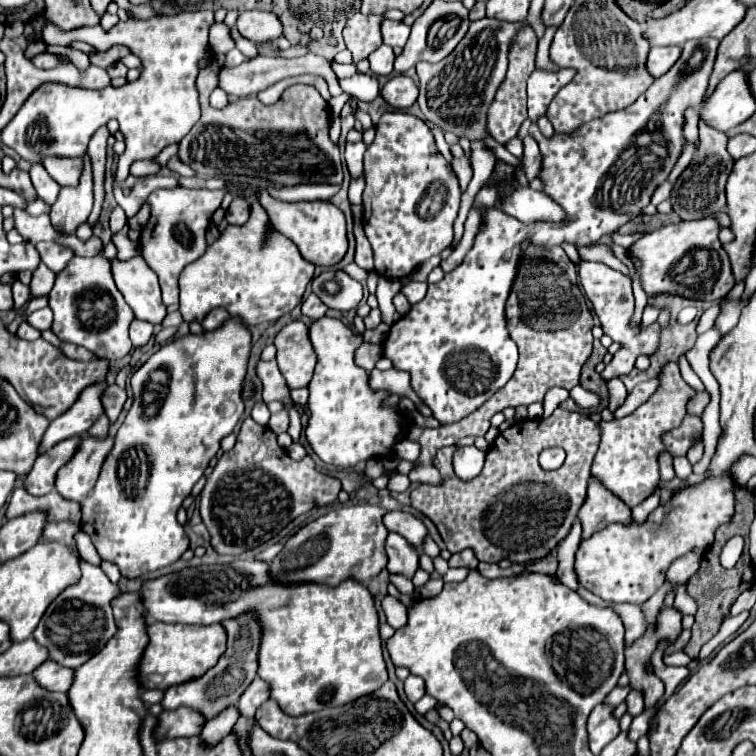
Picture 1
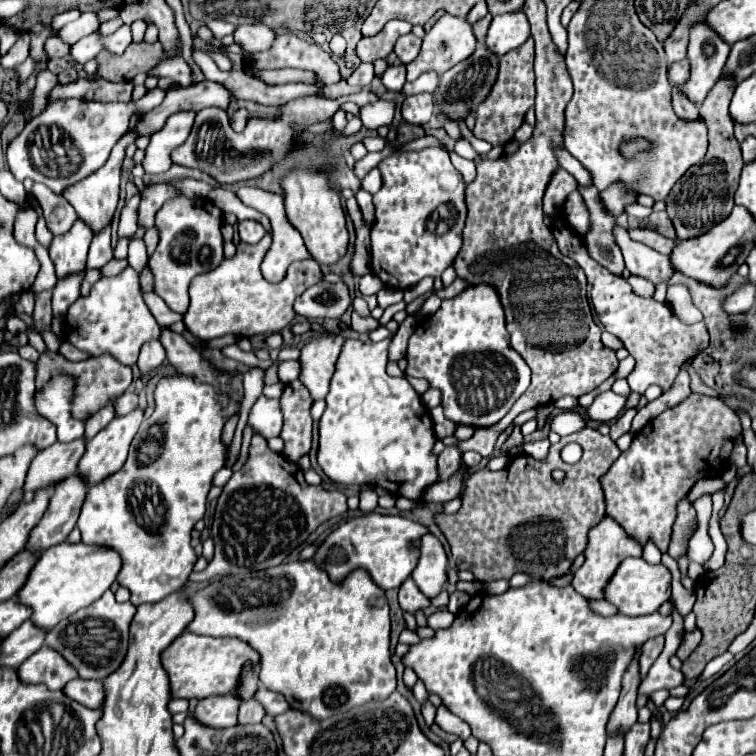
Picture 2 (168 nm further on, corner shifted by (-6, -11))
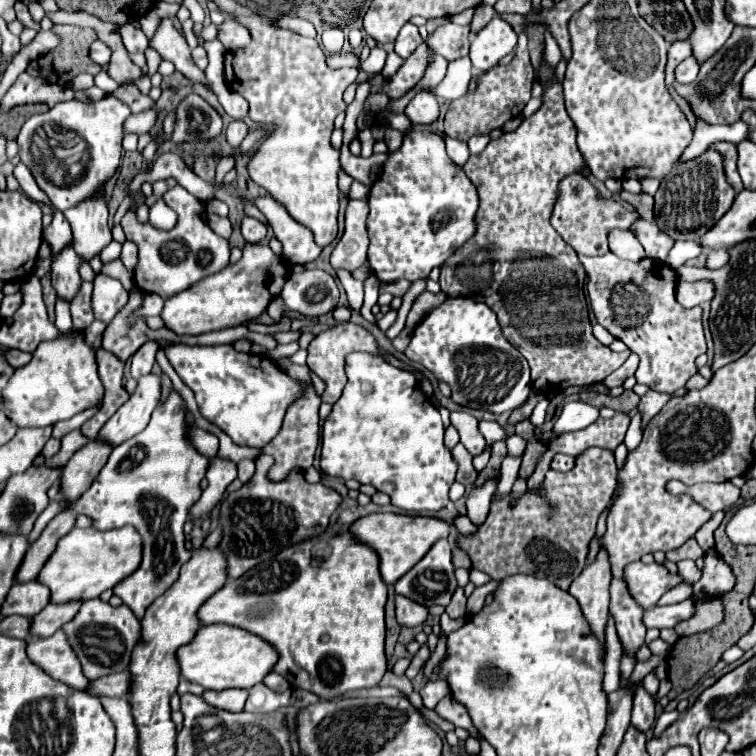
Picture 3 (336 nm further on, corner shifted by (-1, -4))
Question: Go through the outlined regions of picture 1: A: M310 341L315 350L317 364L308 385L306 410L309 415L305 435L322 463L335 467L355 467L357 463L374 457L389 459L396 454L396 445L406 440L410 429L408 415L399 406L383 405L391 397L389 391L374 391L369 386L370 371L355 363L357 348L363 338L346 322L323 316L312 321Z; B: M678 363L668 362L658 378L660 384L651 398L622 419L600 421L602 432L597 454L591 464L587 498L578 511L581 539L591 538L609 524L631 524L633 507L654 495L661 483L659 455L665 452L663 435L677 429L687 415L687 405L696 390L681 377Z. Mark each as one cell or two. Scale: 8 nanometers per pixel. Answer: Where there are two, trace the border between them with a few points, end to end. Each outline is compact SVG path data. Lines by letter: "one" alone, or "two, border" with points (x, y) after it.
A: one
B: two, border (592, 477), (595, 477), (609, 491), (620, 498), (631, 510)

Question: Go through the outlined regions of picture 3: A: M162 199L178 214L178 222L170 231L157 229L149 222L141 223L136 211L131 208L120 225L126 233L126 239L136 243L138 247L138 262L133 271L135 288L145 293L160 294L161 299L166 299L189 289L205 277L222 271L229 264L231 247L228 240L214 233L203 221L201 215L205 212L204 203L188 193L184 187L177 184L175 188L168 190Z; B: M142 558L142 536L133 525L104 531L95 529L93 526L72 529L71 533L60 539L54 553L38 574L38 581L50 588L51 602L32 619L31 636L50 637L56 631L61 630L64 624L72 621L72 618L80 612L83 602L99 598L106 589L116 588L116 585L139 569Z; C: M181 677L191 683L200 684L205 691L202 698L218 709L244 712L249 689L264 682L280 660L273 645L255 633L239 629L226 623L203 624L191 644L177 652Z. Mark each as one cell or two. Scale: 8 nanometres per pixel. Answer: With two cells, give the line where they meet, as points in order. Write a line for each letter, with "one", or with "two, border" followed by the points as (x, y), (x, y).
A: one
B: two, border (50, 602), (67, 601), (77, 598), (82, 602)
C: two, border (205, 690), (218, 690), (229, 687), (239, 687), (248, 690)

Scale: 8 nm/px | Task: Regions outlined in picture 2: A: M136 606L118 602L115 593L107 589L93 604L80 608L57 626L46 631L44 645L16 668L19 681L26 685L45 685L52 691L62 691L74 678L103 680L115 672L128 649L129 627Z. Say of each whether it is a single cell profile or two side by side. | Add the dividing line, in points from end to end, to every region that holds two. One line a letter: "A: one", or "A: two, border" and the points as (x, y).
A: two, border (44, 645), (46, 644), (55, 650), (73, 668), (78, 677)

